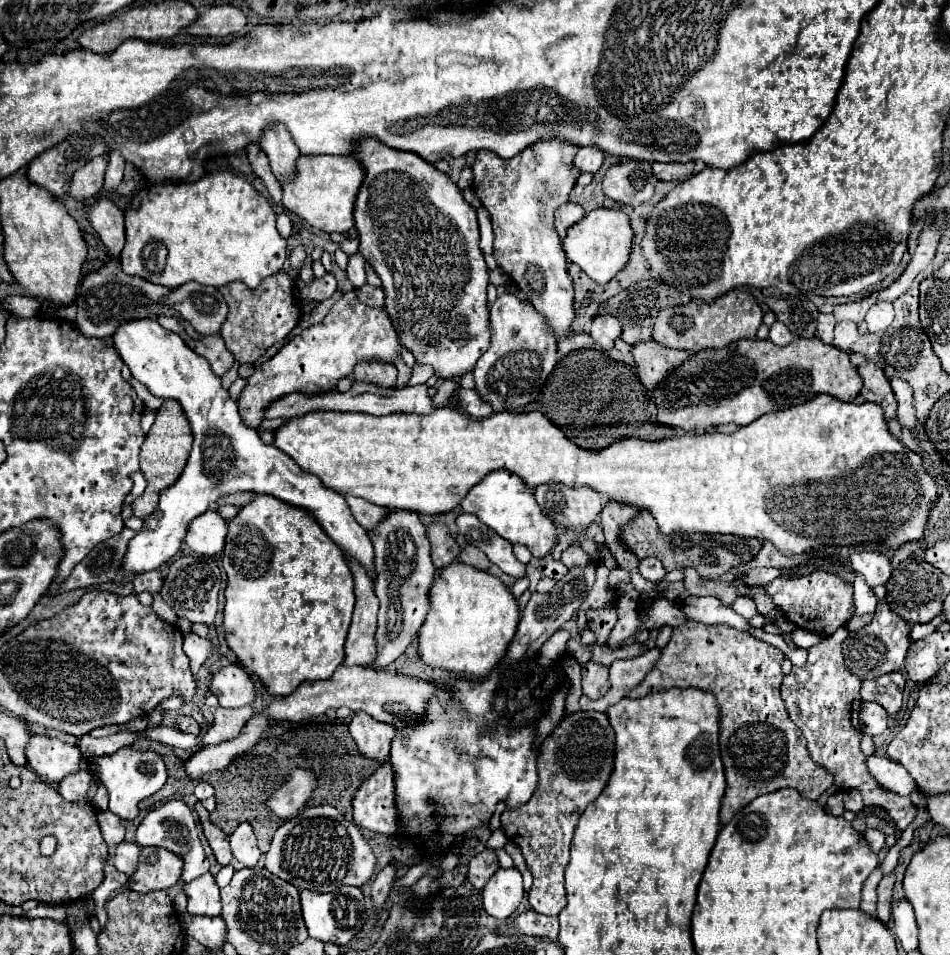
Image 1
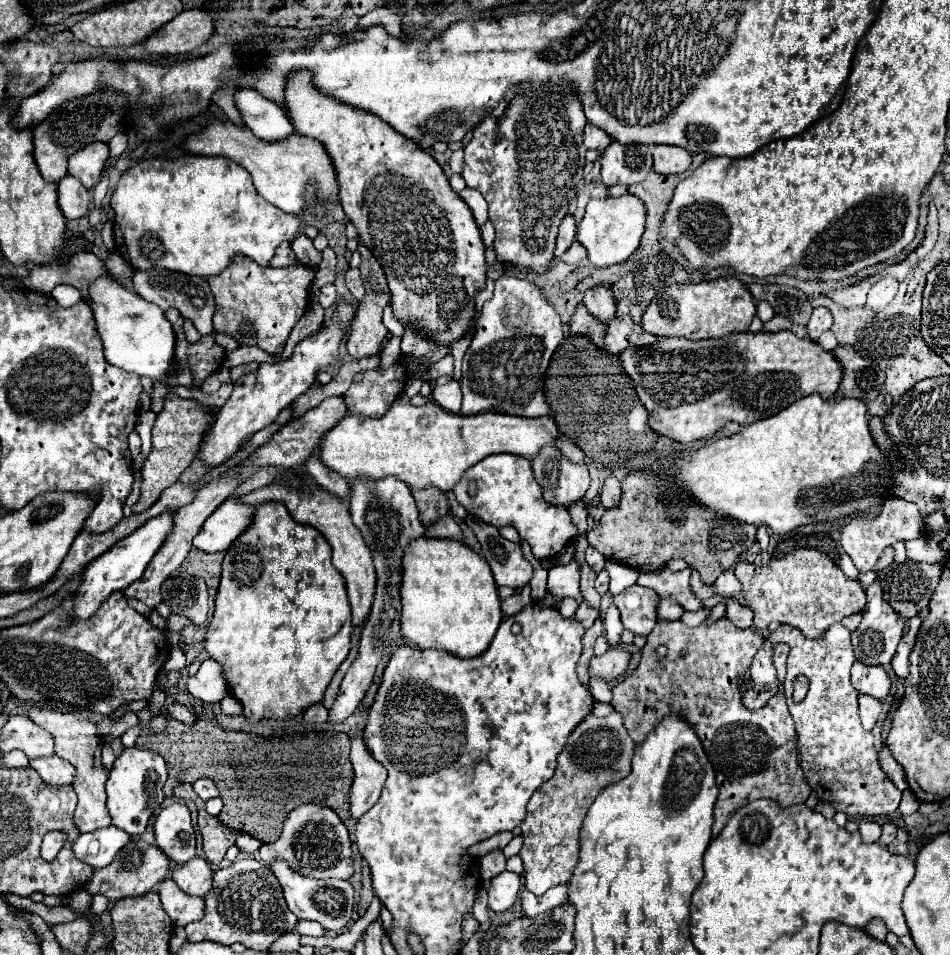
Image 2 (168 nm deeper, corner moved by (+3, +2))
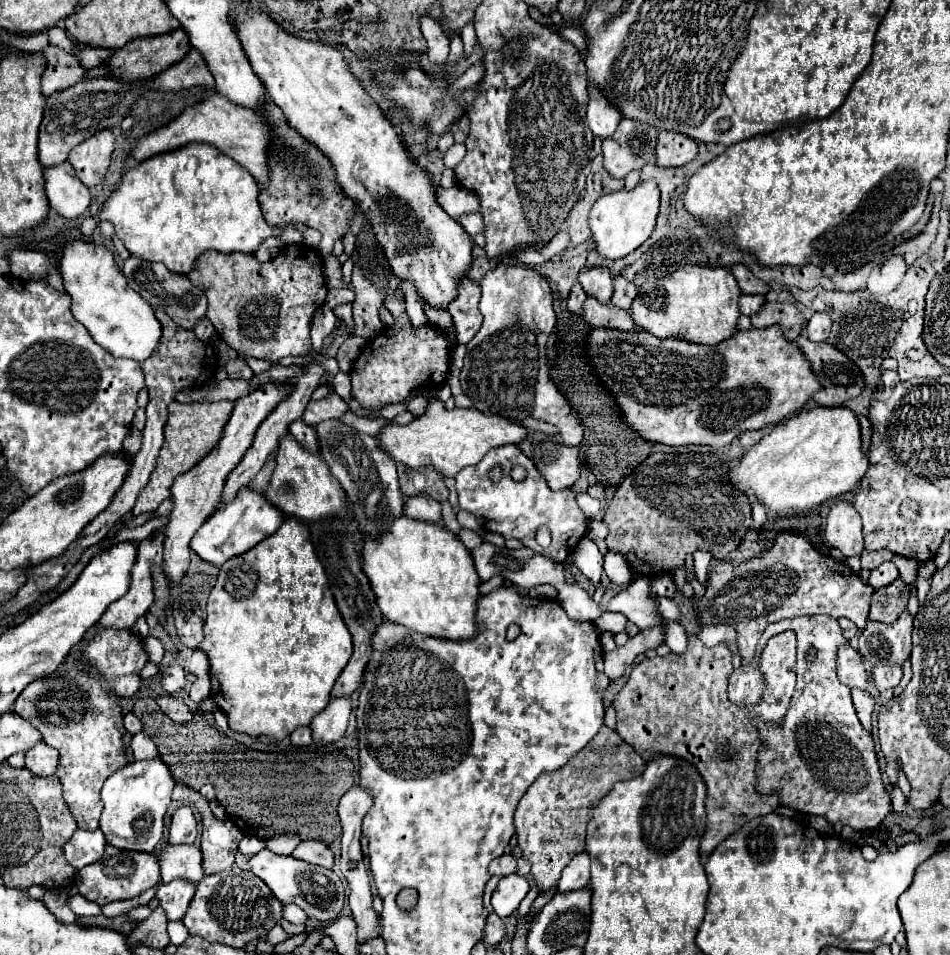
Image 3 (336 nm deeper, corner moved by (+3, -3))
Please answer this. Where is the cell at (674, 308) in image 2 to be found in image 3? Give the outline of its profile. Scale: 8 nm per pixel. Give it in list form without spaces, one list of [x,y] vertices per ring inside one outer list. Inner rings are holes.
[[[687,265],[663,279],[649,277],[637,285],[637,289],[639,295],[631,305],[631,317],[637,329],[655,337],[679,337],[697,345],[717,345],[727,341],[737,331],[737,321],[741,317],[741,289],[731,271],[725,267]]]

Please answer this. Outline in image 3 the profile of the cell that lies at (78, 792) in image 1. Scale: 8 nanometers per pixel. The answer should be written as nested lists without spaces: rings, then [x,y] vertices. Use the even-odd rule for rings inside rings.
[[[45,743],[35,745],[25,755],[25,767],[39,777],[53,777],[59,767],[59,753]]]

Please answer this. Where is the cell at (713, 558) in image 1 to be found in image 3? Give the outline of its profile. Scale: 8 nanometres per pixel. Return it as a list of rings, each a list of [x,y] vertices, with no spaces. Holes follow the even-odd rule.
[[[657,451],[651,453],[633,469],[631,475],[623,479],[609,507],[605,509],[603,523],[609,527],[609,535],[605,537],[607,547],[615,553],[621,553],[633,573],[653,577],[685,565],[687,555],[693,555],[695,551],[707,551],[713,559],[725,561],[729,553],[739,547],[743,535],[751,529],[751,505],[731,489],[727,479],[727,461],[717,453]]]

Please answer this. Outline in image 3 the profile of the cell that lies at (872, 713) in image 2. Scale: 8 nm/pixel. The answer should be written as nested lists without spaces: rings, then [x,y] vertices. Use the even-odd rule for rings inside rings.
[[[853,689],[851,697],[853,697],[853,705],[857,709],[861,725],[867,731],[871,731],[871,715],[873,715],[873,707],[875,707],[875,697],[865,693],[865,691],[859,691],[859,689]]]

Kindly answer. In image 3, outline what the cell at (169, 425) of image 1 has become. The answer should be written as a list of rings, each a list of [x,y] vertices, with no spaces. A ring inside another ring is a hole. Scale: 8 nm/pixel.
[[[171,401],[169,405],[169,419],[165,425],[165,441],[157,457],[157,465],[149,477],[147,487],[139,493],[137,503],[133,507],[133,515],[141,515],[147,511],[155,511],[167,497],[173,485],[173,479],[181,473],[187,473],[199,459],[203,459],[209,449],[219,441],[223,425],[231,415],[233,403],[219,401],[219,403],[179,403]]]

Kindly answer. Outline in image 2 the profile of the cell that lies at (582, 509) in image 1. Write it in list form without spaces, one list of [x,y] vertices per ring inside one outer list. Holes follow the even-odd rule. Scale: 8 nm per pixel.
[[[547,444],[531,462],[537,482],[543,488],[543,496],[551,504],[569,506],[585,496],[589,488],[589,470],[585,464],[567,460],[557,446]]]

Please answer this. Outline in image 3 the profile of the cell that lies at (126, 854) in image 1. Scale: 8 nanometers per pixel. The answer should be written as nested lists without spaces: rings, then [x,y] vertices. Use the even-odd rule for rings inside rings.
[[[101,829],[97,831],[77,831],[69,843],[65,845],[65,859],[79,871],[87,865],[93,865],[99,861],[105,853],[107,841]]]

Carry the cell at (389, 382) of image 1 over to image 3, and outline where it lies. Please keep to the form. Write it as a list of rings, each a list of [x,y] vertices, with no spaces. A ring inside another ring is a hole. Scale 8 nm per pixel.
[[[369,229],[357,235],[357,243],[355,243],[355,251],[353,251],[351,259],[355,263],[353,277],[351,277],[351,287],[355,291],[355,301],[353,301],[355,329],[353,329],[353,335],[355,337],[375,337],[379,333],[379,329],[383,329],[383,325],[379,321],[379,309],[381,309],[385,297],[395,293],[399,281],[391,273],[391,267],[389,267],[387,259],[383,257],[383,249],[379,247],[379,243],[375,241],[375,237]]]

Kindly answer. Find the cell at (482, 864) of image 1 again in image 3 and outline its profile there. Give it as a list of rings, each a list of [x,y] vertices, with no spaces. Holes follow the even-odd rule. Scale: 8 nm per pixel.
[[[509,853],[493,859],[491,865],[489,865],[489,873],[491,873],[491,875],[497,875],[497,877],[511,875],[513,871],[515,871],[515,859],[513,859]]]

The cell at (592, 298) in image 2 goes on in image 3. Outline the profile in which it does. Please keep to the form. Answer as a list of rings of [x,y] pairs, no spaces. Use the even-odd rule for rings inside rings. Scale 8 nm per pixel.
[[[599,267],[585,269],[579,275],[579,283],[583,285],[587,295],[595,297],[597,301],[609,303],[609,299],[613,295],[613,277],[607,269],[599,269]]]

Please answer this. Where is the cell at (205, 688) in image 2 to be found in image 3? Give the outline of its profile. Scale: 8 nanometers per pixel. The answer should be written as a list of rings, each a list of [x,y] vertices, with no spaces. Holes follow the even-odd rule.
[[[173,665],[173,667],[165,667],[165,669],[163,669],[161,687],[163,687],[167,693],[177,693],[177,691],[183,689],[185,685],[187,685],[187,677],[185,677],[183,667]]]

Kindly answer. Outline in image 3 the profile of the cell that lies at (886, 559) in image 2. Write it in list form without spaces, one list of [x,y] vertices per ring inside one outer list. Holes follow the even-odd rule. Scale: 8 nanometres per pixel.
[[[879,549],[879,551],[873,551],[873,553],[865,551],[865,555],[863,555],[863,559],[861,559],[861,567],[871,571],[871,569],[879,567],[881,563],[891,561],[893,557],[895,557],[895,553],[893,553],[893,551],[889,551],[889,549]]]

